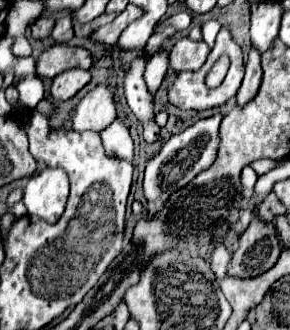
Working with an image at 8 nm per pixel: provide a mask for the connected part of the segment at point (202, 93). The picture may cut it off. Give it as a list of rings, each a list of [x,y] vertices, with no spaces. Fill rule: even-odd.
[[[221,28],[221,32],[219,32],[217,38],[215,38],[215,46],[211,48],[211,52],[209,52],[209,56],[207,56],[205,66],[199,68],[197,72],[187,72],[187,70],[183,70],[183,72],[175,74],[175,80],[167,84],[167,98],[169,98],[169,102],[171,102],[173,106],[177,106],[177,108],[181,108],[181,110],[197,110],[197,112],[201,112],[201,110],[207,110],[207,108],[223,106],[229,98],[233,98],[233,96],[237,94],[237,90],[239,90],[239,86],[241,86],[241,80],[243,80],[243,70],[245,70],[245,64],[243,64],[243,52],[241,52],[241,48],[235,44],[235,40],[231,38],[231,34],[225,34],[225,28]],[[221,54],[227,54],[227,56],[231,58],[231,68],[229,68],[227,76],[225,76],[223,84],[221,84],[219,88],[211,90],[211,88],[205,86],[205,74],[209,72],[209,68],[215,64],[215,60],[217,60]]]

